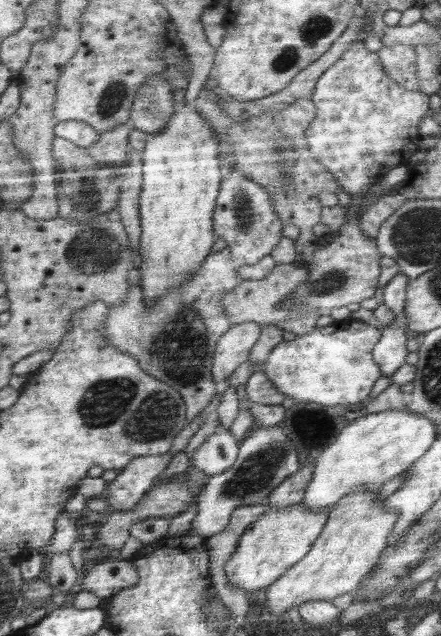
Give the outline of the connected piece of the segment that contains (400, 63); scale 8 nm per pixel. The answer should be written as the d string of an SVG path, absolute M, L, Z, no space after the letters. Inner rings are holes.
M394 44L384 45L378 50L382 60L384 72L396 80L398 84L412 91L420 91L416 80L416 52L410 45Z

